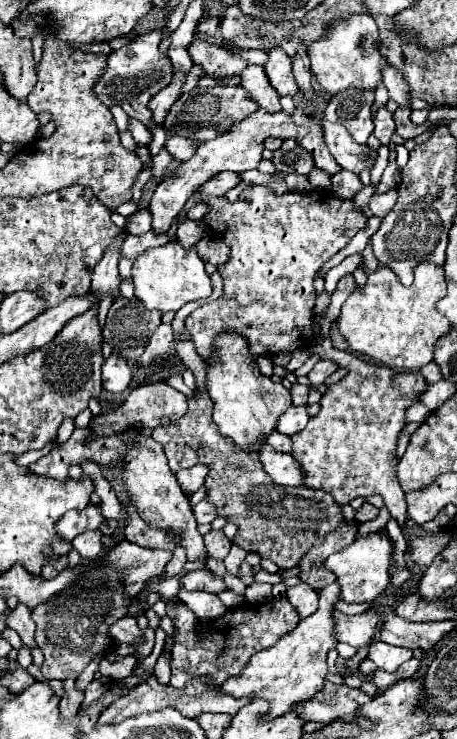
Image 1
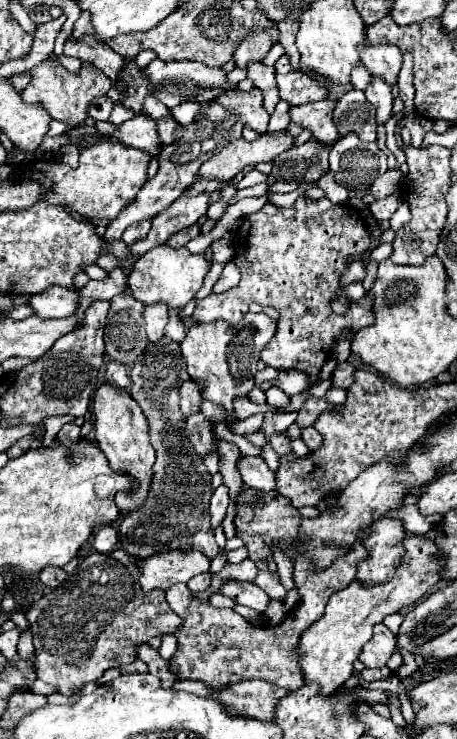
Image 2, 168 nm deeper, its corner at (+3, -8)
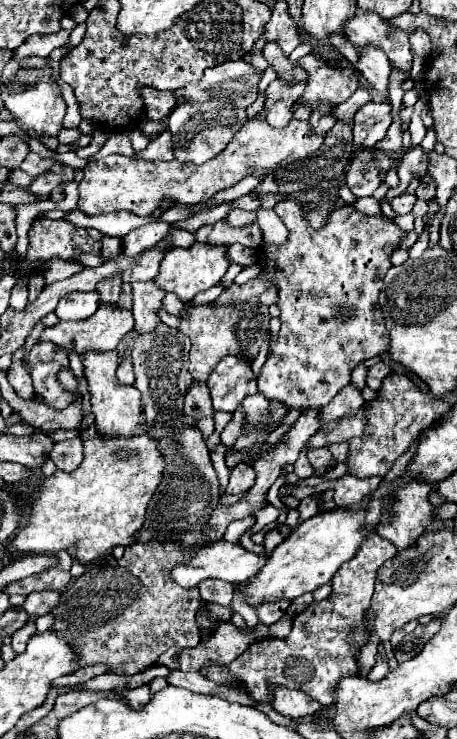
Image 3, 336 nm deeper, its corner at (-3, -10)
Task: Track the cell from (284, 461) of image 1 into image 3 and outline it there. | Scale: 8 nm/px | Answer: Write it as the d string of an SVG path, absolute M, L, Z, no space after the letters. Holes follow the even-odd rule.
M238 464L236 468L232 468L230 472L230 482L228 482L228 488L226 492L228 494L246 494L252 486L254 486L254 480L256 480L256 474L252 470L252 466L246 466L246 464Z

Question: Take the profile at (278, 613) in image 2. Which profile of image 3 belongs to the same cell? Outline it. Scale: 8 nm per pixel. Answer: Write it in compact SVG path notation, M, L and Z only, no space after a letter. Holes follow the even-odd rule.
M284 614L284 618L280 618L280 622L276 622L276 624L270 626L270 636L274 636L274 638L286 638L290 634L290 628L292 628L292 616Z

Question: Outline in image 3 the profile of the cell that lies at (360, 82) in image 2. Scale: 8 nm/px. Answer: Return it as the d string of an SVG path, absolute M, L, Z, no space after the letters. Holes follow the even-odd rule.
M334 32L334 34L330 34L328 42L330 42L330 46L334 46L350 64L356 64L356 50L354 50L354 46L348 42L348 38L344 38L342 34Z

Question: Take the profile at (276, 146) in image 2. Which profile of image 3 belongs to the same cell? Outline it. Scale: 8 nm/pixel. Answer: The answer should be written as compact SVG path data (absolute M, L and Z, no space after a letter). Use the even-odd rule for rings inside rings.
M260 112L240 126L236 136L216 158L200 166L178 160L144 162L118 154L90 162L84 168L84 180L80 182L80 210L88 216L118 210L126 210L136 216L150 216L166 198L178 204L206 202L216 192L234 186L246 176L256 176L256 172L270 174L278 168L290 166L294 160L312 156L322 142L324 134L314 134L308 120L290 120L286 128L272 128L266 122L264 112Z

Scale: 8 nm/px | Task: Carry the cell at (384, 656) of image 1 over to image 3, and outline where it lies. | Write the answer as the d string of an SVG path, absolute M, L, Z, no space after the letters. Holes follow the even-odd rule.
M378 654L376 656L376 664L368 670L368 678L370 680L380 680L380 678L384 678L384 674L388 672L388 664L382 660L382 656Z

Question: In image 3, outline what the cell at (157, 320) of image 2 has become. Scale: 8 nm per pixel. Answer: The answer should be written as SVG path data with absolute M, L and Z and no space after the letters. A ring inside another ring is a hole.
M134 282L132 284L132 314L136 320L136 330L138 332L148 332L158 326L158 316L156 310L162 306L164 292L156 282Z

